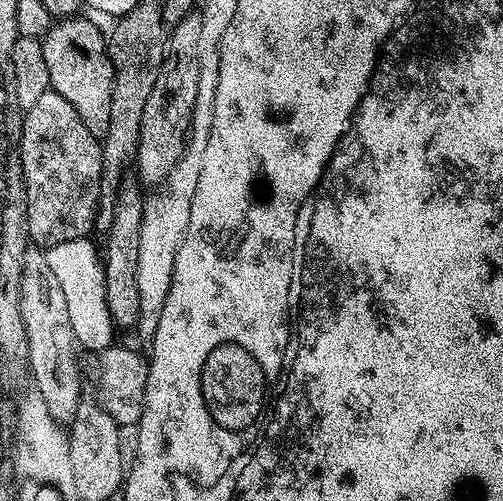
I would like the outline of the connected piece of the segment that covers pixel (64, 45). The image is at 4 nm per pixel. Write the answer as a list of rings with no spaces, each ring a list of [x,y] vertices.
[[[70,16],[54,21],[52,28],[45,34],[41,47],[43,58],[47,60],[50,87],[79,112],[79,120],[87,124],[87,132],[99,140],[104,139],[107,128],[111,128],[111,92],[113,91],[113,65],[109,59],[106,35],[89,18]]]

